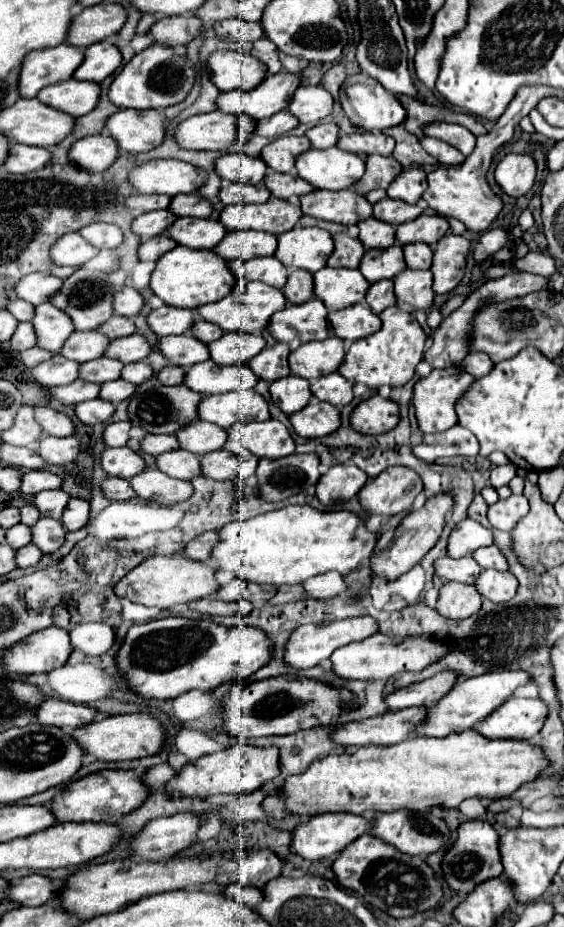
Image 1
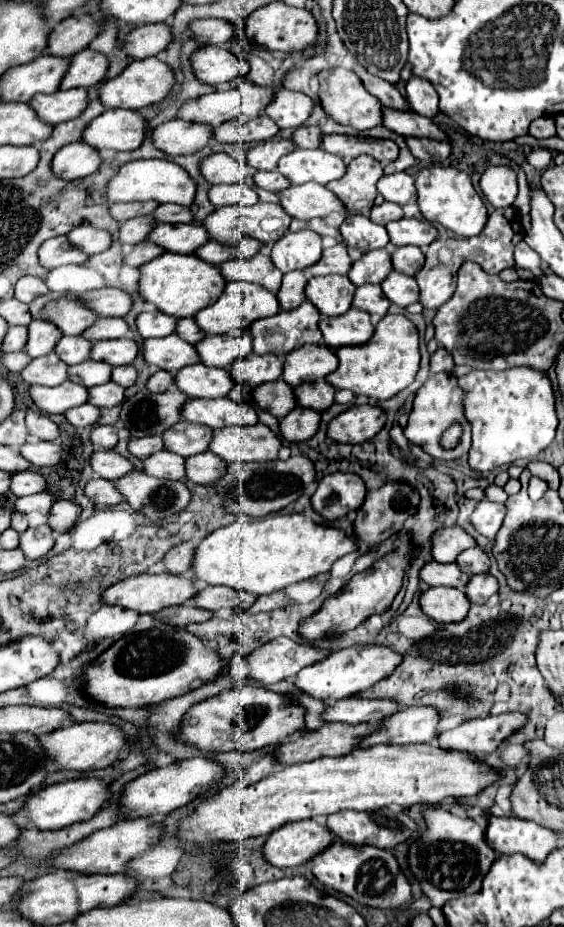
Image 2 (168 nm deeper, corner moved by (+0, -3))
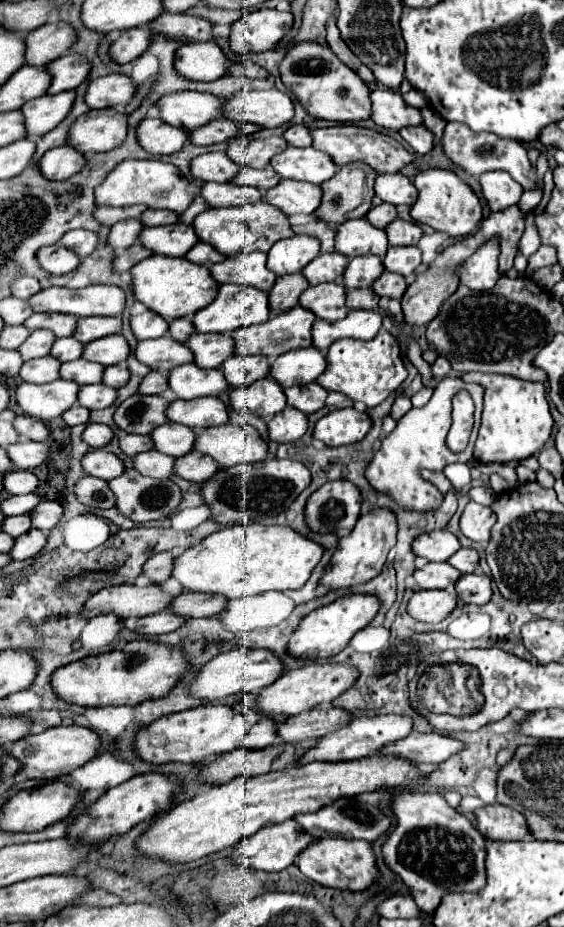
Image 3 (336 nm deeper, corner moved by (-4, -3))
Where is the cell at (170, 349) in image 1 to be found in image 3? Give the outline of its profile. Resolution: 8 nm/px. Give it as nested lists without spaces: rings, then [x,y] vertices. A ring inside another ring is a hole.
[[[162,336],[156,340],[142,340],[138,342],[134,354],[142,364],[160,372],[170,372],[172,368],[194,360],[190,348],[186,348],[186,344],[178,344],[170,336]]]

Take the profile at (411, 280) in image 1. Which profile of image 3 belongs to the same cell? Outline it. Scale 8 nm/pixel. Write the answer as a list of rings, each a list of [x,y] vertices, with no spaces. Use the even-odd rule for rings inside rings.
[[[384,272],[376,282],[374,282],[374,292],[382,298],[396,298],[400,300],[408,288],[406,280],[394,272]]]

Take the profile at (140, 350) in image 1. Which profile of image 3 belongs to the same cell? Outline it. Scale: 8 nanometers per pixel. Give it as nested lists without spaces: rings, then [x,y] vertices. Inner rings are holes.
[[[122,334],[116,336],[104,336],[90,344],[86,344],[82,358],[90,362],[98,362],[102,366],[114,366],[120,362],[126,362],[130,354],[130,346]]]

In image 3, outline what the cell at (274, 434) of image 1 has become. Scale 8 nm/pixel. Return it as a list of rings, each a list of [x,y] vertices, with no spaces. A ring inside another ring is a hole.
[[[224,424],[196,430],[196,450],[212,456],[220,468],[244,462],[260,462],[268,456],[268,444],[254,426]]]

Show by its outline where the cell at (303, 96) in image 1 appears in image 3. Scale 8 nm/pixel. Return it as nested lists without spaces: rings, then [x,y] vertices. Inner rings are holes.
[[[276,88],[264,90],[264,92],[242,90],[242,92],[226,98],[226,118],[234,118],[236,122],[260,124],[264,128],[280,128],[294,118],[294,102],[286,92],[276,90]]]

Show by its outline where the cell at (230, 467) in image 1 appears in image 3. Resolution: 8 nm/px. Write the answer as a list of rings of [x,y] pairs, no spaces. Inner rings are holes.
[[[192,450],[176,460],[176,474],[190,482],[204,484],[206,480],[210,480],[210,476],[214,476],[214,472],[218,472],[218,464],[214,464],[210,456],[202,456],[202,452],[198,450]]]

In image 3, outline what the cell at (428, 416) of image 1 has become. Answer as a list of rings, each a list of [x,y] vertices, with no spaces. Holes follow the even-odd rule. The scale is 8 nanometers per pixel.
[[[452,376],[440,380],[434,388],[434,394],[432,394],[430,402],[422,408],[412,408],[404,418],[398,420],[398,426],[394,428],[394,432],[382,440],[382,446],[378,448],[378,452],[374,454],[372,462],[366,468],[368,482],[378,492],[388,492],[398,502],[398,506],[420,510],[420,512],[428,512],[428,510],[438,508],[440,502],[442,502],[442,494],[434,484],[430,484],[428,480],[424,480],[420,476],[420,470],[430,468],[430,470],[440,472],[444,466],[448,466],[452,462],[468,462],[470,458],[473,458],[473,449],[481,424],[483,397],[484,388],[480,384],[462,382],[460,378],[452,378]],[[462,388],[470,392],[476,412],[474,412],[474,425],[468,448],[460,454],[454,454],[446,448],[444,440],[446,440],[446,434],[448,434],[450,424],[452,424],[450,400]]]

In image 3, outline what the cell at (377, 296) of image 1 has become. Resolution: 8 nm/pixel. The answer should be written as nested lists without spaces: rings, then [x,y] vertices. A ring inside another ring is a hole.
[[[356,288],[346,294],[346,306],[350,310],[378,310],[380,296],[372,292],[372,288]]]

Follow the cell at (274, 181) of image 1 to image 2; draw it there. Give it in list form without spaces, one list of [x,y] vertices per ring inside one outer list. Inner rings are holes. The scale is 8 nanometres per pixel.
[[[274,170],[274,172],[256,172],[254,174],[254,184],[258,188],[268,190],[268,192],[280,192],[280,190],[290,186],[290,182],[278,170]]]

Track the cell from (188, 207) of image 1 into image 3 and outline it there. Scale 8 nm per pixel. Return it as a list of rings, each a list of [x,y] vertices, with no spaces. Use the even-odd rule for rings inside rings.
[[[146,210],[140,220],[144,226],[162,226],[168,222],[176,224],[180,220],[180,216],[176,212],[170,212],[170,210]]]

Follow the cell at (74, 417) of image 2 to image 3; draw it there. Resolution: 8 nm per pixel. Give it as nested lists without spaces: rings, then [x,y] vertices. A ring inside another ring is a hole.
[[[72,406],[70,410],[66,410],[66,414],[62,414],[64,422],[68,426],[76,426],[76,424],[88,424],[90,422],[90,410],[82,408],[82,406]]]

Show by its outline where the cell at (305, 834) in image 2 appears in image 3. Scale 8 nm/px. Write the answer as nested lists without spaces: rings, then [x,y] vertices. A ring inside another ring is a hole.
[[[286,820],[282,824],[274,824],[268,828],[262,828],[258,834],[244,838],[234,854],[232,860],[248,866],[248,868],[256,868],[256,870],[264,870],[264,872],[280,872],[286,870],[290,864],[294,864],[298,860],[298,852],[302,852],[302,848],[306,848],[306,844],[314,842],[314,838],[308,832],[302,832],[302,828],[298,828],[298,824],[294,820]]]

